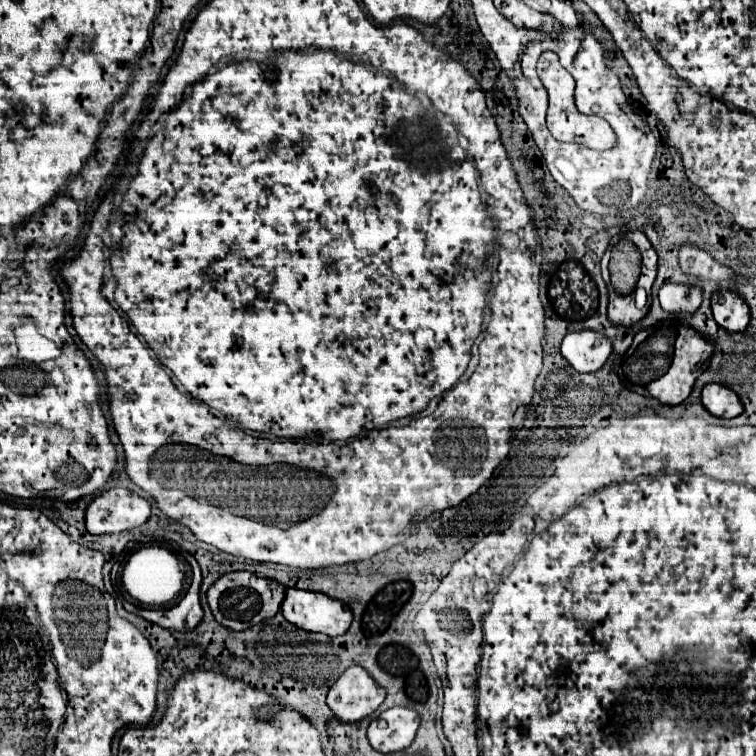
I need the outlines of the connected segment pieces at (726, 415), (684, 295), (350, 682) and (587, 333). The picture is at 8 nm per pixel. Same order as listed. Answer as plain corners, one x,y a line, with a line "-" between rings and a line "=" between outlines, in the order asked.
709,383
703,387
703,405
709,413
713,413
715,417
723,417
723,419
733,419
737,415
743,413
743,403
741,399
735,395
735,391
717,385
717,383
=
667,283
659,289
661,307
669,313
695,313
703,301
701,287
681,285
681,283
=
351,665
331,685
327,705
341,721
355,723
371,715
383,703
385,695
383,687
379,687
363,667
=
591,329
571,331
565,335
561,343
563,357
579,373
591,373
601,369
607,357
611,355
611,351
613,351
613,343
603,333

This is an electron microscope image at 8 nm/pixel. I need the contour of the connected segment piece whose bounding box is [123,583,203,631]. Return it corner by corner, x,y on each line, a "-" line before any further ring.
195,583
185,593
185,597
171,609
145,609
145,607
135,607
129,601
123,601
123,607
135,615
141,615
151,623
157,623
165,629
175,629
175,631
191,631
203,619
203,609
199,603
199,585

